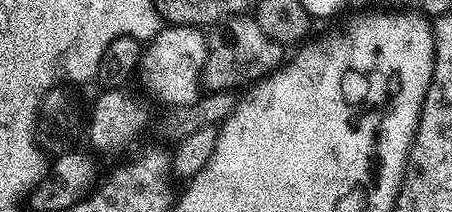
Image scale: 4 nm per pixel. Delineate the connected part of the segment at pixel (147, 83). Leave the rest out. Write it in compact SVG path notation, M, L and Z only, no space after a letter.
M160 26L159 32L144 46L143 58L139 60L138 82L143 82L144 89L162 105L188 106L200 99L206 56L207 36L200 28Z

